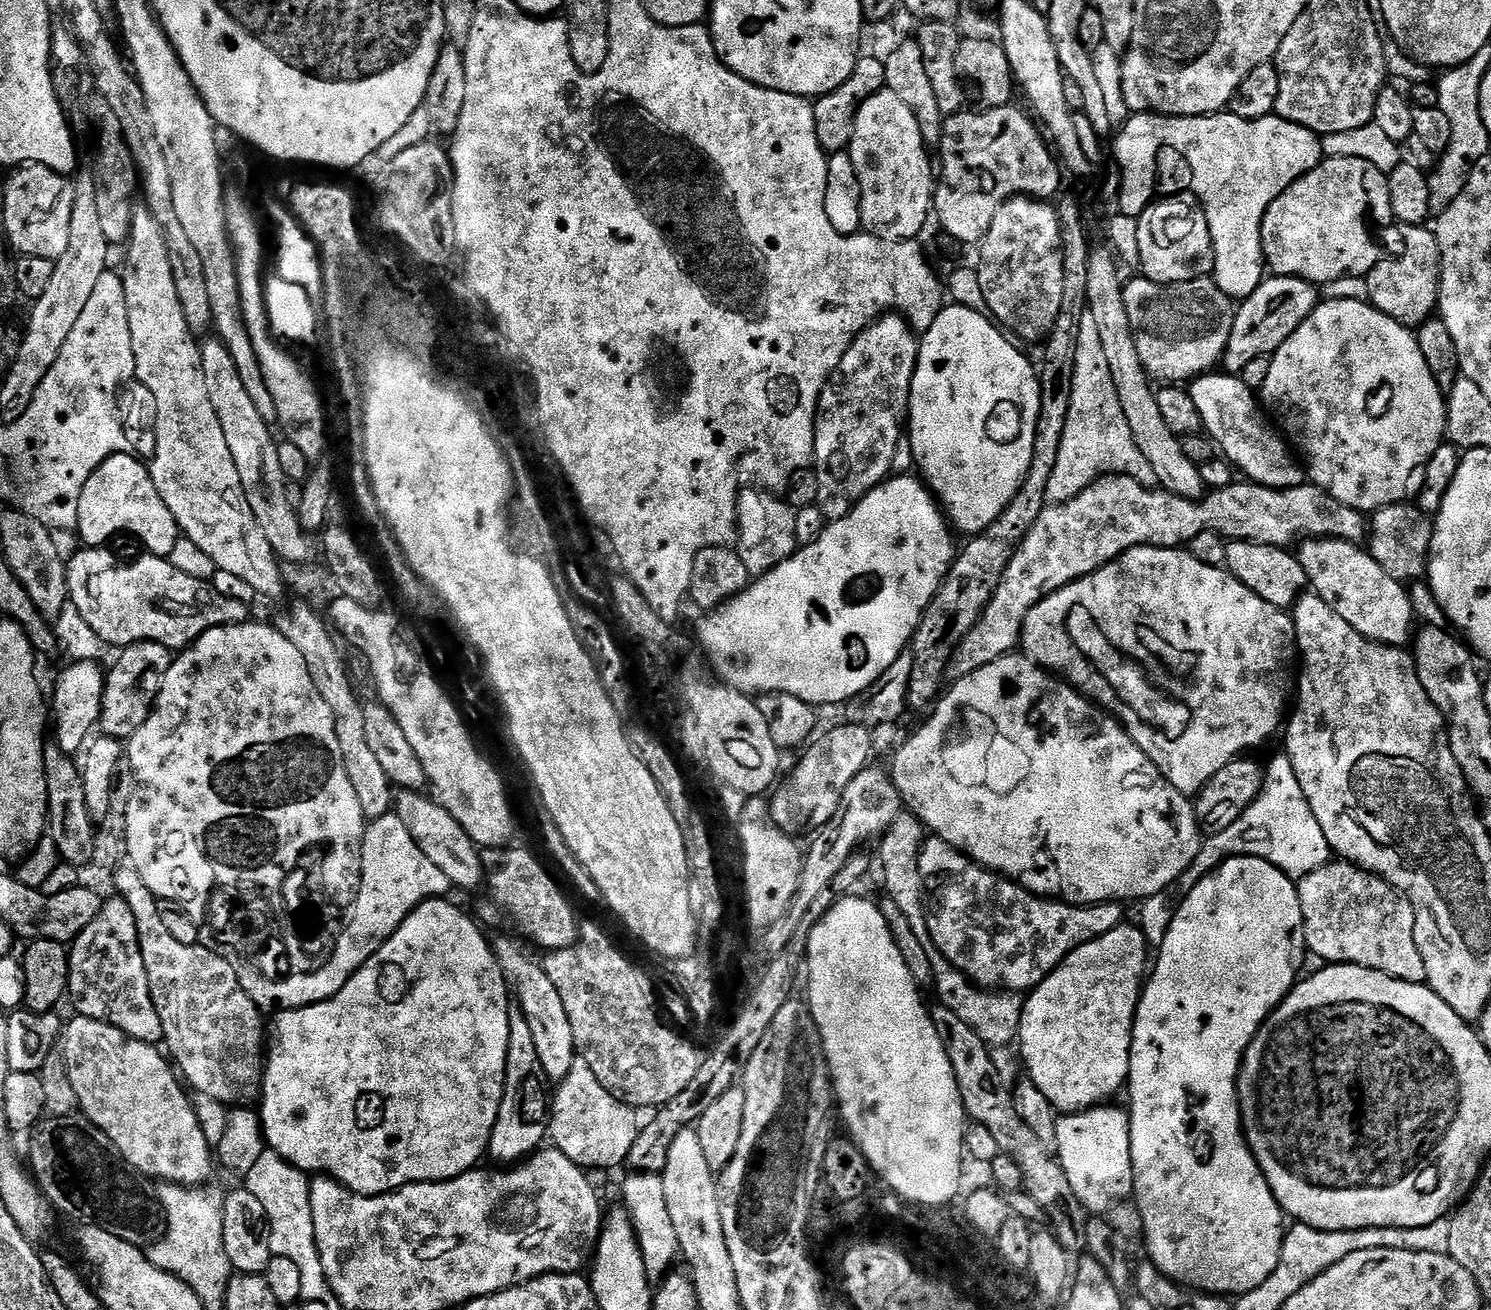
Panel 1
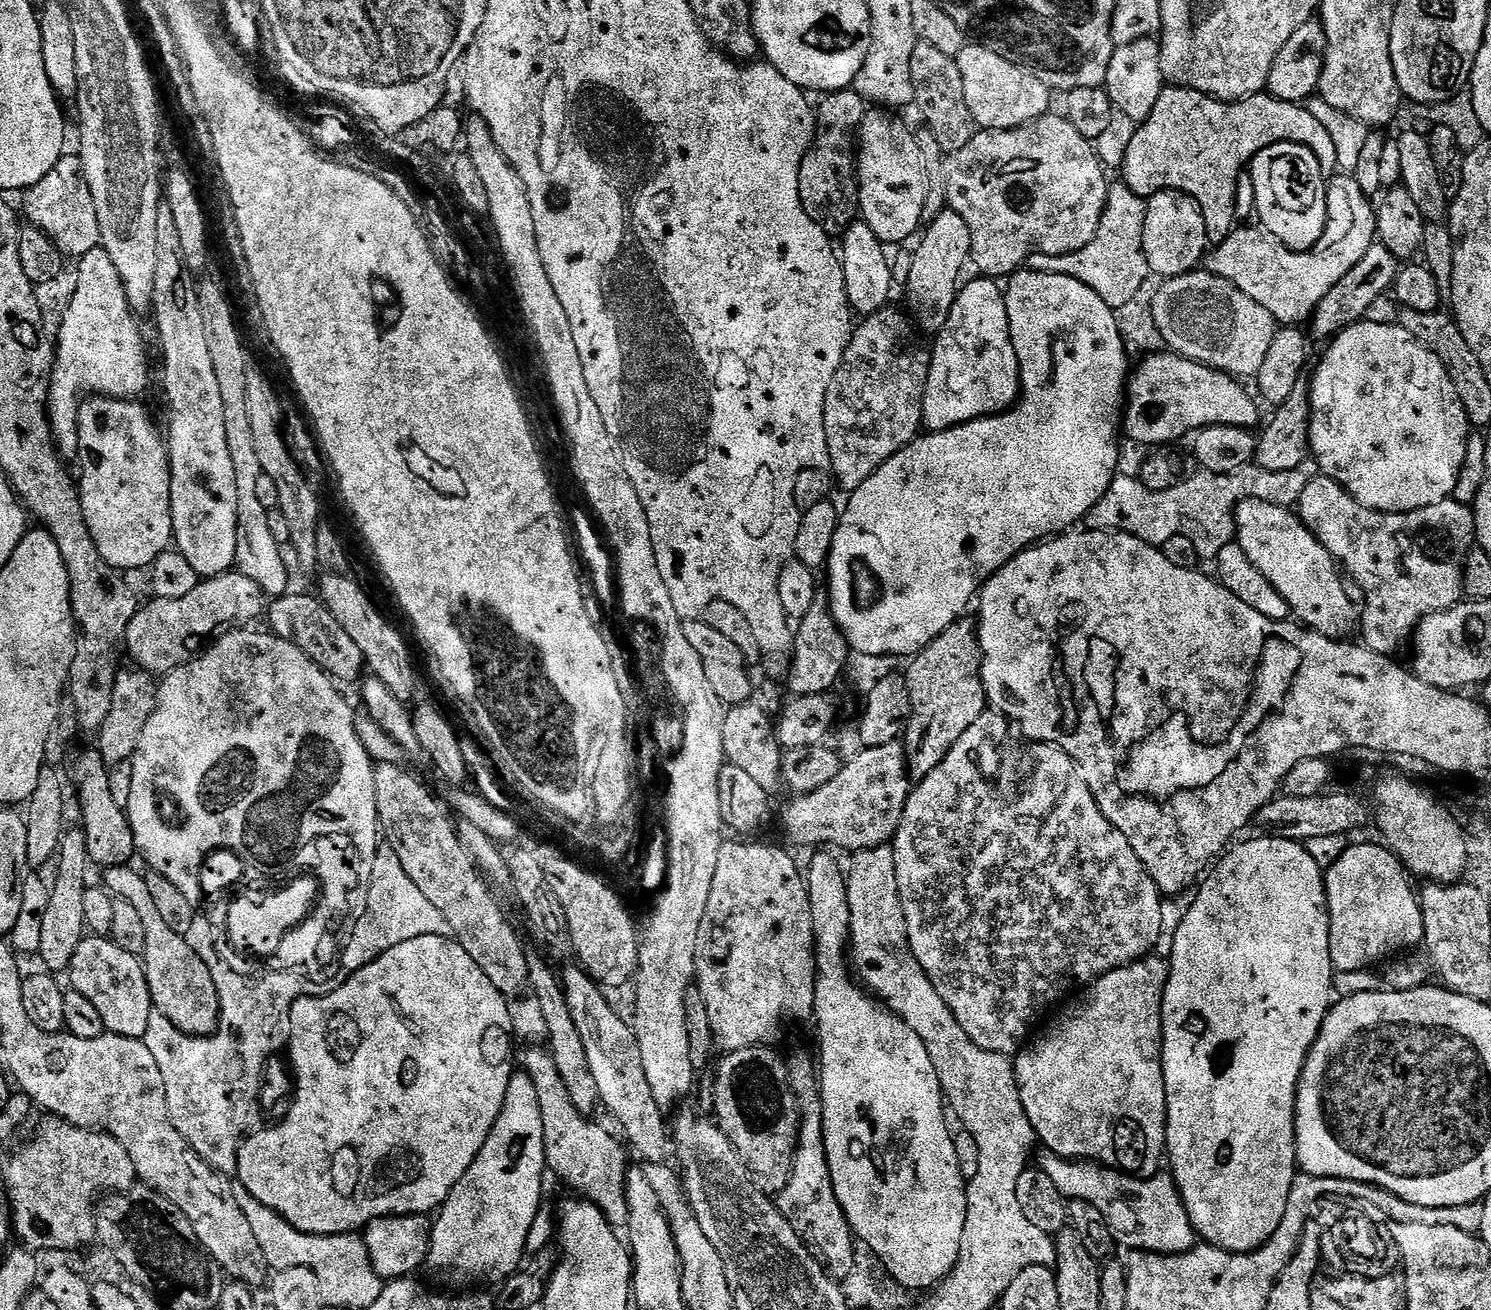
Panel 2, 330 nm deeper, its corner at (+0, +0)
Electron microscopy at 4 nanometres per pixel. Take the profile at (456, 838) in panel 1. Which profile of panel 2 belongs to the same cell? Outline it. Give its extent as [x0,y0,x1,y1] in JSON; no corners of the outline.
[562,962,670,1162]

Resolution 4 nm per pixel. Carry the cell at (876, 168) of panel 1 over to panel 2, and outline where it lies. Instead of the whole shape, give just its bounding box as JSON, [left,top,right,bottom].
[858,106,928,246]

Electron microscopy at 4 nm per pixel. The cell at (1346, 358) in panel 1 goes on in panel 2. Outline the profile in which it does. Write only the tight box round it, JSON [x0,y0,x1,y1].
[1308,319,1470,512]

